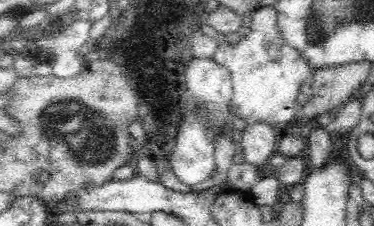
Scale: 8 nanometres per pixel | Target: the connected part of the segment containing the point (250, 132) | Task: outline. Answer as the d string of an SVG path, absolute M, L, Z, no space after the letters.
M266 122L248 124L246 130L237 135L245 162L264 169L276 154L280 134L280 130Z

